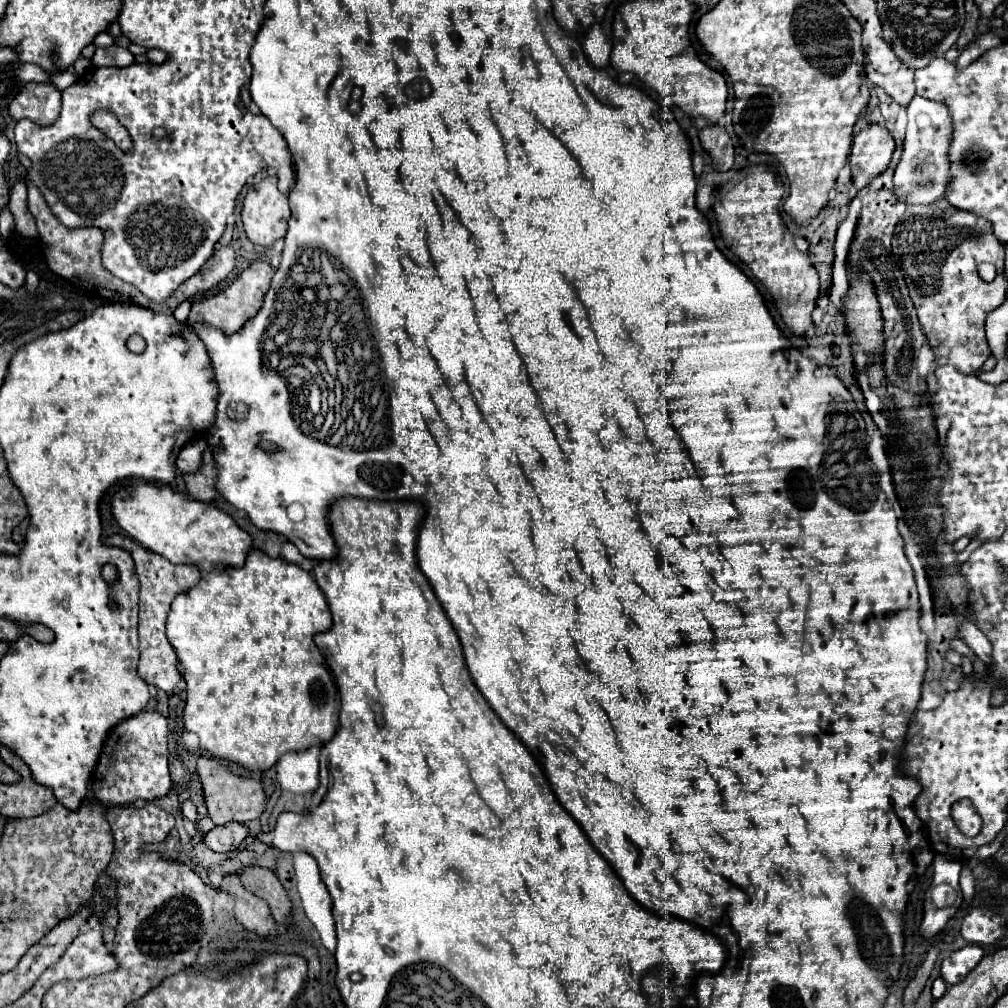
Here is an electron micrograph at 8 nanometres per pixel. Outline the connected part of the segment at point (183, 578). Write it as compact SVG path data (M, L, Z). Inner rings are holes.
M112 535L112 537L104 539L104 545L128 549L128 553L134 559L136 575L138 575L138 581L140 581L140 617L138 617L140 661L138 661L138 675L146 683L150 683L150 685L166 691L166 693L172 693L174 687L178 685L178 681L182 679L182 675L176 669L176 665L178 665L176 651L166 637L166 615L170 611L172 599L180 593L184 593L184 591L190 591L200 581L200 571L194 565L172 565L164 557L156 555L154 551L148 551L146 547L140 547L140 543L128 539L128 537L122 537L122 535Z

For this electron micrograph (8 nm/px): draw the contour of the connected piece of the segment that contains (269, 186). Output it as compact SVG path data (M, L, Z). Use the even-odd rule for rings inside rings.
M274 175L250 187L242 203L242 223L248 239L256 245L270 247L278 237L286 235L290 205L288 197L276 189Z

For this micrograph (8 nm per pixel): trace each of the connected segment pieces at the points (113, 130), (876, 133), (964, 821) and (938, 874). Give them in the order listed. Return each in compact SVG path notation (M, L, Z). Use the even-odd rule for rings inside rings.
M94 111L92 125L102 133L106 133L106 137L110 137L122 151L132 149L132 137L128 135L128 129L120 125L120 121L116 119L116 115L112 115L112 111Z
M870 125L868 129L854 135L850 169L856 189L866 187L876 175L880 175L888 167L894 147L894 137L878 125Z
M966 799L952 805L952 817L958 829L964 831L964 835L974 837L981 831L982 819L978 811L972 807L972 803L968 803Z
M942 855L934 857L934 877L932 883L950 883L954 889L958 889L958 877L960 877L962 865L958 861L946 859Z

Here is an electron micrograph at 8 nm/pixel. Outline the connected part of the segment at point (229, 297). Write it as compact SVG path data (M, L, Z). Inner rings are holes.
M254 261L246 271L242 271L238 275L238 279L234 283L228 285L228 289L222 289L220 295L208 297L208 299L204 299L200 303L192 303L188 325L208 323L208 325L224 331L224 335L232 335L232 333L240 331L244 327L244 323L260 311L260 307L264 303L264 295L268 293L268 287L270 287L270 281L272 281L274 273L276 273L276 269L270 263Z

